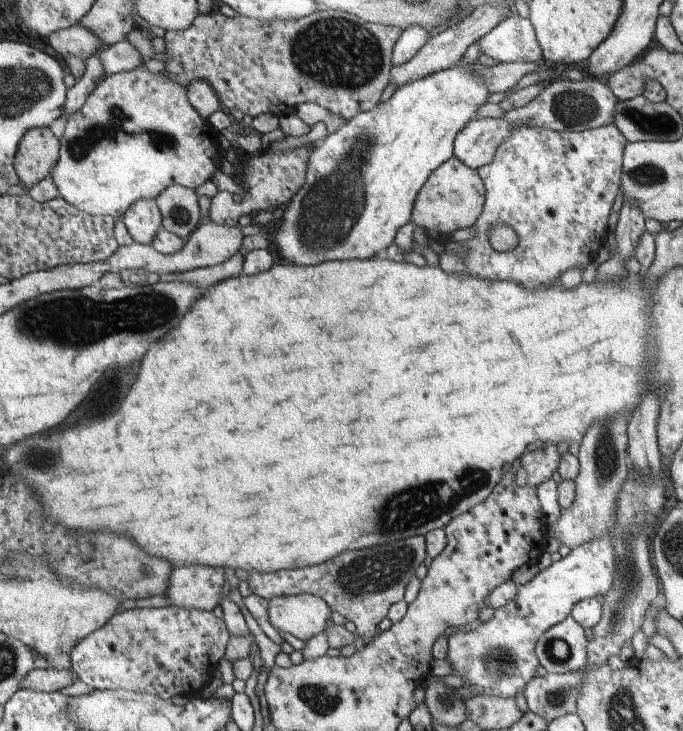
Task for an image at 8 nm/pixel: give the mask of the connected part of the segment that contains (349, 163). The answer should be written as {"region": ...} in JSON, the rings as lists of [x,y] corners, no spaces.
{"region":[[[475,61],[469,66],[464,66],[464,64],[458,62],[452,68],[446,69],[445,71],[438,71],[426,78],[398,87],[390,100],[380,103],[380,106],[376,106],[374,110],[357,114],[354,118],[348,120],[348,123],[342,126],[336,133],[329,134],[325,140],[314,143],[314,148],[309,154],[304,186],[283,206],[280,228],[276,230],[273,241],[276,250],[278,250],[278,254],[293,265],[314,266],[322,265],[325,262],[343,261],[346,259],[371,259],[378,252],[386,250],[392,244],[392,240],[395,239],[400,228],[411,220],[411,212],[414,208],[415,199],[418,197],[424,184],[426,184],[428,177],[440,165],[443,165],[444,162],[454,156],[455,141],[458,138],[458,134],[466,128],[468,121],[477,118],[476,113],[478,108],[485,104],[490,96],[487,89],[487,80],[484,81],[481,75],[475,70],[476,65],[480,65],[478,61]]]}

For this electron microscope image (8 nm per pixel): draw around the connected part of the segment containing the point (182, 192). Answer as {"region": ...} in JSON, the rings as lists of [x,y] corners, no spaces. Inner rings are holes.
{"region":[[[175,184],[154,198],[162,211],[162,228],[177,234],[186,242],[188,234],[198,226],[200,208],[194,189]]]}

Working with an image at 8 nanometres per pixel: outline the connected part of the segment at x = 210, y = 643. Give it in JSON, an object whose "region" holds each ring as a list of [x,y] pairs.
{"region":[[[166,605],[160,608],[133,608],[118,611],[107,624],[88,635],[71,650],[66,662],[77,678],[89,688],[105,691],[126,689],[135,693],[150,693],[164,700],[172,696],[194,697],[204,686],[210,684],[212,672],[224,656],[224,648],[229,644],[224,620],[214,616],[213,611],[181,609]]]}

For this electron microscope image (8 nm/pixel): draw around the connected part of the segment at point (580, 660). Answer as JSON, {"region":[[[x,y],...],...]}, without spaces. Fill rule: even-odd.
{"region":[[[570,616],[539,638],[535,653],[548,673],[572,672],[585,666],[588,640],[584,629]]]}

